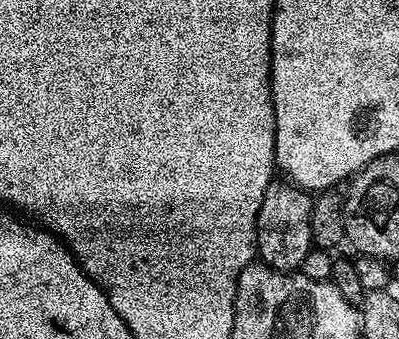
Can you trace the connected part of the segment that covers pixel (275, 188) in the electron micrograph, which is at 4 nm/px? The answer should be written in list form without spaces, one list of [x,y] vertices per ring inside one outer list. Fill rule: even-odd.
[[[284,179],[273,180],[266,187],[266,195],[262,195],[262,207],[258,207],[256,216],[256,252],[263,264],[271,269],[277,269],[279,273],[295,273],[300,264],[306,259],[306,255],[314,248],[312,243],[312,203],[314,197],[311,192],[297,189],[295,185]]]

